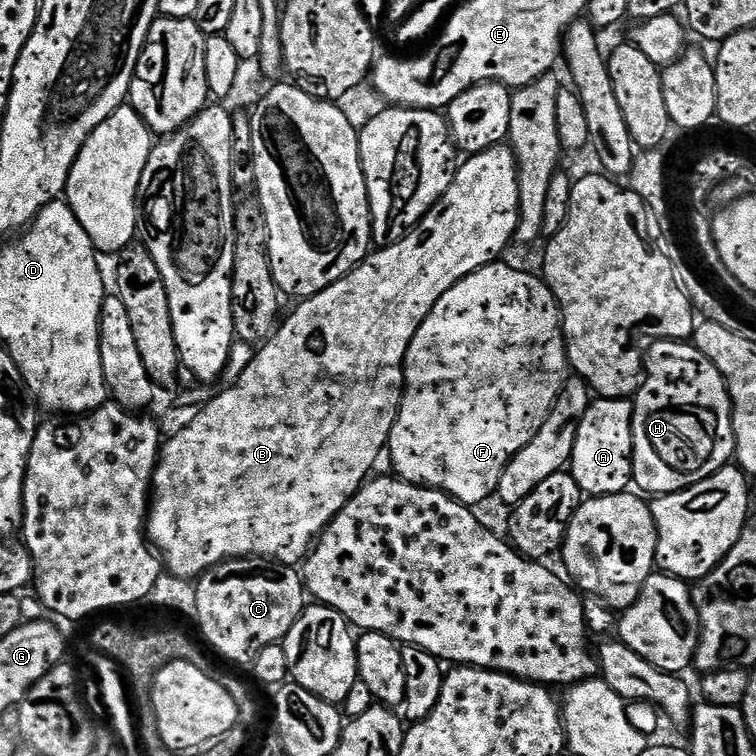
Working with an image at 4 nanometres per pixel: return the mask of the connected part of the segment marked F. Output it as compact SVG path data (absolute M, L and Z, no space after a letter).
M505 262L487 264L474 274L462 278L430 310L426 322L418 326L418 334L410 342L410 350L406 350L404 359L404 397L398 410L398 418L390 430L390 438L386 449L387 459L392 459L391 471L399 479L420 484L423 488L433 488L439 492L445 492L447 496L453 496L458 502L469 506L477 506L483 500L493 499L496 496L496 487L506 470L508 463L542 430L542 422L550 414L554 402L560 397L560 392L564 388L564 383L570 378L568 366L568 351L564 345L564 326L560 322L560 307L554 298L554 294L548 289L547 284L539 275L531 276L528 272L523 272L520 268L511 268Z

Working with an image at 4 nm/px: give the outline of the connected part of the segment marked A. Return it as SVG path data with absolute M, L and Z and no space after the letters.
M593 399L578 426L570 471L585 497L613 496L629 491L632 484L632 406L631 399Z

